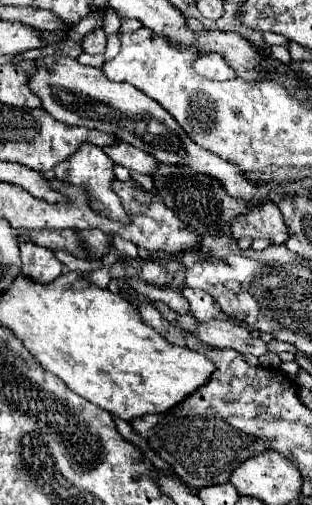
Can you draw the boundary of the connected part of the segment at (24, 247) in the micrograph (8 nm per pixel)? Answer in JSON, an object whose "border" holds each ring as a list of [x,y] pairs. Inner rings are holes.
{"border":[[[21,242],[19,248],[21,248],[21,262],[23,262],[21,272],[25,276],[37,282],[53,282],[63,272],[63,264],[55,258],[53,250],[47,250],[31,242]]]}

